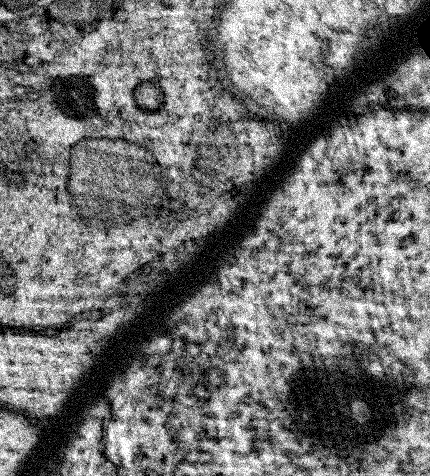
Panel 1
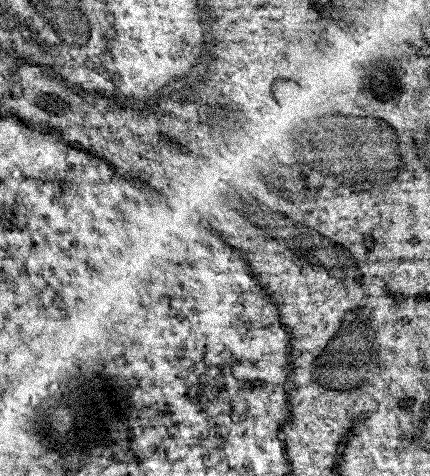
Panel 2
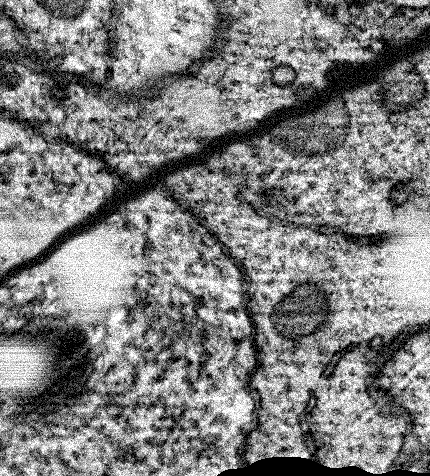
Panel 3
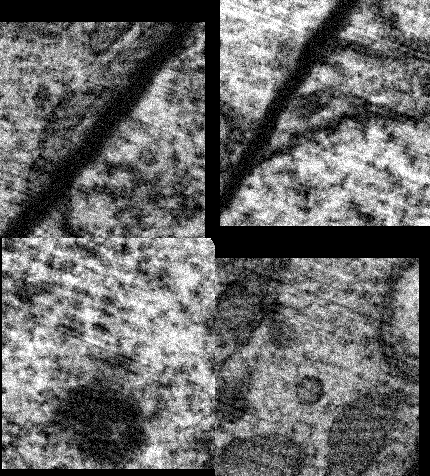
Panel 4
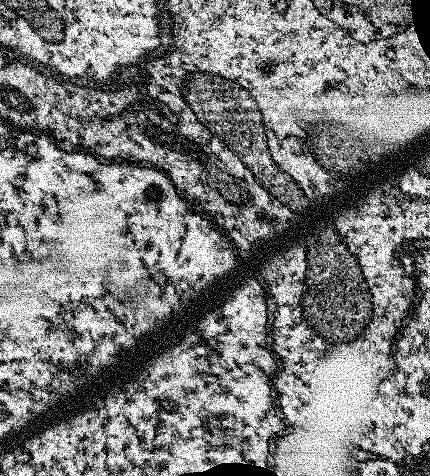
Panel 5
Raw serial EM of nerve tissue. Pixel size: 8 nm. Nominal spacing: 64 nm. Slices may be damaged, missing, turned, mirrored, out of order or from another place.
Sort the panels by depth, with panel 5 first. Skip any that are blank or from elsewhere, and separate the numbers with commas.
5, 4, 2, 1, 3

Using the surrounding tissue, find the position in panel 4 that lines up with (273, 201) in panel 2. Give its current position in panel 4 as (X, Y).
(127, 37)

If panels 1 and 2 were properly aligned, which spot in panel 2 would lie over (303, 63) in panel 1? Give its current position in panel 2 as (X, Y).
(137, 43)

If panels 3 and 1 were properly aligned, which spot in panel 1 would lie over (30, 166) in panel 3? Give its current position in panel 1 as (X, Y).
(368, 162)

